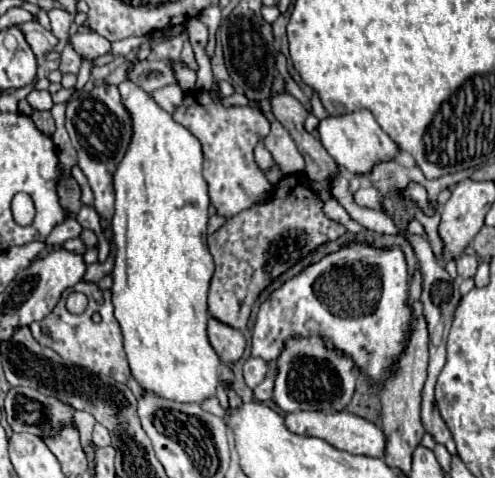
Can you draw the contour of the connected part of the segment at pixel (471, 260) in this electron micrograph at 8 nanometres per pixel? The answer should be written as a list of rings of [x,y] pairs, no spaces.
[[[460,255],[456,259],[458,263],[458,275],[460,277],[474,277],[476,275],[476,267],[478,267],[478,257],[472,257],[472,255]]]

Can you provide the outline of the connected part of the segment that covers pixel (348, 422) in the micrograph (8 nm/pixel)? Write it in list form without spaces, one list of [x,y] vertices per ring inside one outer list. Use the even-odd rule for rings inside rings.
[[[296,411],[296,413],[286,413],[286,425],[292,433],[298,433],[298,435],[310,435],[310,437],[320,437],[324,441],[328,441],[330,445],[334,445],[336,449],[342,449],[342,451],[348,451],[348,453],[354,453],[354,455],[366,455],[366,457],[384,457],[384,449],[386,449],[386,435],[384,431],[364,419],[364,417],[358,417],[354,413],[346,413],[346,411],[340,411],[340,413],[320,413],[320,411]]]

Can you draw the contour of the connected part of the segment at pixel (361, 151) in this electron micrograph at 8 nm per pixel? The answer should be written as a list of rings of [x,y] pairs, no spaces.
[[[360,109],[344,115],[328,115],[320,119],[318,133],[326,151],[334,157],[334,161],[350,173],[368,173],[376,161],[392,159],[396,153],[396,143],[380,129],[374,115],[368,109]]]

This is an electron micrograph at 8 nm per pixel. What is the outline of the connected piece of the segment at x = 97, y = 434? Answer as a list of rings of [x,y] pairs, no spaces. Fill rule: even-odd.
[[[96,423],[96,425],[94,425],[94,433],[92,433],[92,441],[94,441],[96,445],[100,445],[100,447],[110,445],[110,431],[108,431],[106,427],[102,427],[100,423]]]

